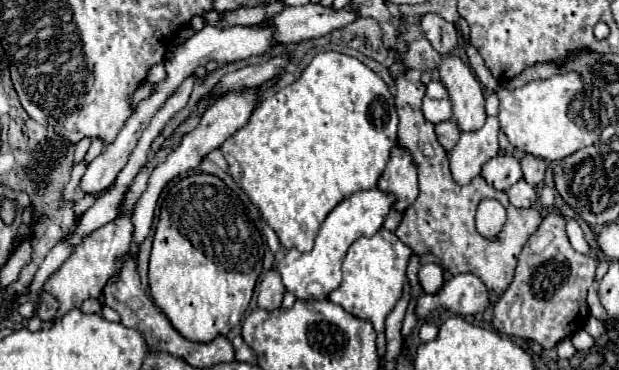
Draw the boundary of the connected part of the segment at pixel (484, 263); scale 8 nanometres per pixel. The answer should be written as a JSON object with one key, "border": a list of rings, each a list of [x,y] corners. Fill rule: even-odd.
{"border":[[[400,59],[390,65],[390,73],[396,81],[396,111],[400,117],[398,145],[410,151],[412,161],[418,169],[418,183],[420,183],[418,199],[404,211],[402,221],[394,233],[400,237],[400,241],[408,243],[408,247],[412,247],[416,255],[422,255],[422,253],[436,255],[440,259],[440,265],[452,275],[458,275],[458,273],[478,275],[482,283],[500,297],[510,287],[514,279],[518,253],[526,245],[528,237],[538,229],[542,215],[534,207],[518,209],[510,205],[508,195],[504,191],[490,187],[484,181],[484,177],[476,177],[472,183],[460,187],[450,175],[448,153],[438,143],[434,125],[426,121],[422,115],[422,97],[424,97],[426,85],[422,81],[418,83],[408,81],[404,77],[406,67]],[[482,199],[498,199],[508,211],[508,221],[502,233],[496,237],[496,241],[486,241],[482,235],[478,235],[474,227],[474,213]]]}

